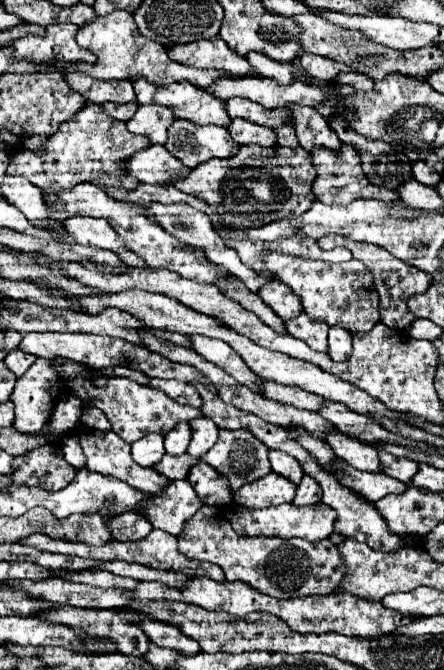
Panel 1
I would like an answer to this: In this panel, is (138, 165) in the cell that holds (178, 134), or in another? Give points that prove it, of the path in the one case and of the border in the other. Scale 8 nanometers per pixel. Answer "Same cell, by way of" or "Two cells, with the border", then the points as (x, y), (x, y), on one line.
Two cells, with the border (165, 145), (165, 148), (176, 159), (179, 159), (185, 166), (187, 166), (187, 168), (190, 169)

